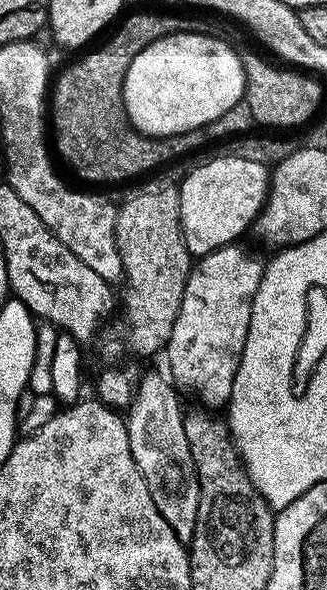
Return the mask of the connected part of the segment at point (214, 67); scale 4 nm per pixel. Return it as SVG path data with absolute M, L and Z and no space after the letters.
M177 33L154 41L131 63L123 86L125 116L143 136L182 136L222 119L245 100L241 54L217 35Z

